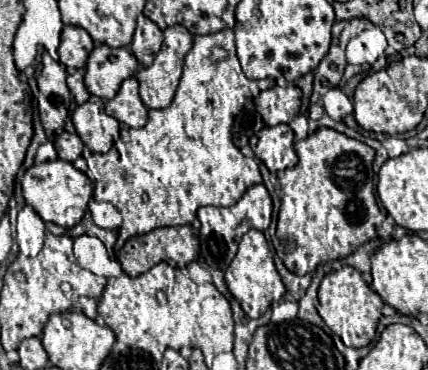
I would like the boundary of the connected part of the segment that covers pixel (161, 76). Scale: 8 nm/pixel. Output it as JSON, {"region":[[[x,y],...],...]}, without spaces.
{"region":[[[176,24],[176,26],[170,26],[170,28],[164,30],[162,48],[156,54],[154,62],[148,68],[142,68],[136,76],[138,82],[140,82],[140,98],[146,104],[146,108],[166,108],[166,106],[172,104],[174,94],[176,94],[176,86],[180,82],[180,76],[182,76],[184,58],[186,58],[188,50],[192,48],[192,44],[194,44],[194,38],[184,26]]]}

